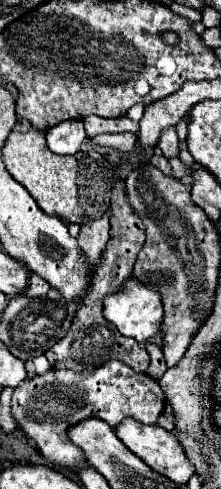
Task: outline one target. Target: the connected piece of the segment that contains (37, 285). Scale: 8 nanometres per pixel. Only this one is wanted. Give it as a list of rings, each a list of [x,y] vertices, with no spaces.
[[[31,273],[31,275],[29,275],[29,287],[27,287],[25,295],[29,295],[29,297],[41,297],[41,295],[45,295],[49,289],[51,289],[51,285],[49,285],[45,279],[41,279],[39,275]]]

